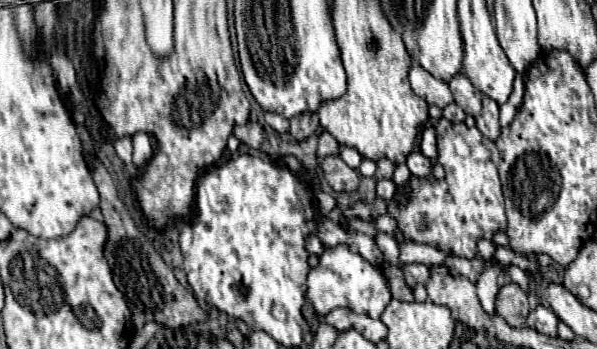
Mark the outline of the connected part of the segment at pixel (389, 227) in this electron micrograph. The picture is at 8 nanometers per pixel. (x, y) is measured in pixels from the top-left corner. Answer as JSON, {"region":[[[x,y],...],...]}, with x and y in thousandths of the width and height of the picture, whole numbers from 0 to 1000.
{"region":[[[643,613],[643,619],[630,625],[626,642],[630,642],[630,653],[633,653],[637,665],[647,665],[647,670],[660,670],[660,665],[663,665],[663,648],[667,648],[663,630],[660,630],[653,613]]]}

